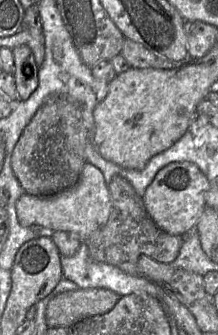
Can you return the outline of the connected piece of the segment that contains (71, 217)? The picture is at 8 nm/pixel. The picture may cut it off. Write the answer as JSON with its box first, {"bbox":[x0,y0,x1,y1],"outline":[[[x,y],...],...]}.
{"bbox":[16,162,112,243],"outline":[[[89,162],[85,163],[79,181],[73,187],[52,196],[36,196],[25,192],[16,201],[17,217],[22,226],[40,225],[53,231],[72,232],[81,238],[81,243],[82,240],[87,239],[106,224],[111,208],[112,202],[108,183],[101,170]]]}

